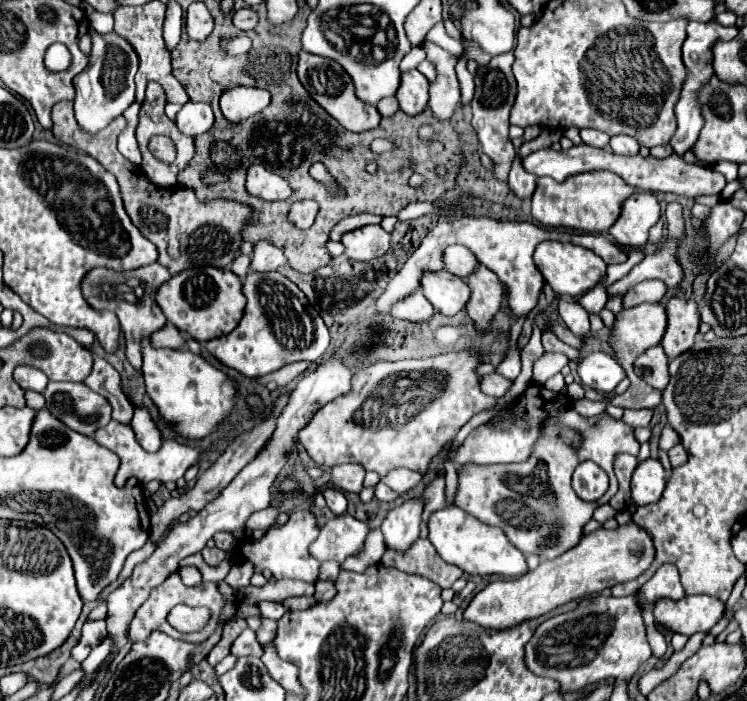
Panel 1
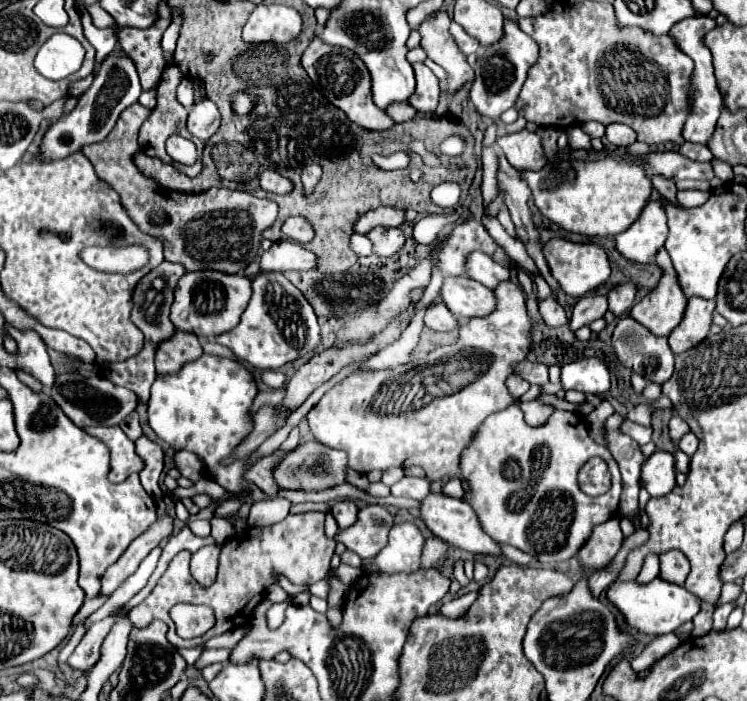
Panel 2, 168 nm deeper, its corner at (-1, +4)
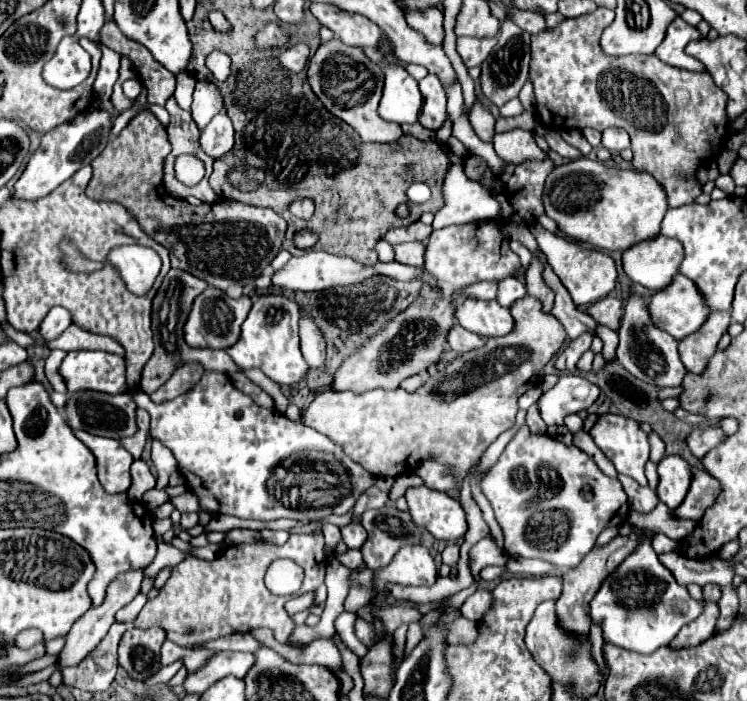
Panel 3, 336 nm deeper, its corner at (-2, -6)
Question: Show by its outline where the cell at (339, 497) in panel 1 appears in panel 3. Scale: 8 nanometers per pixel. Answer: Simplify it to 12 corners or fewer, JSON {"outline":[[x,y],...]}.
{"outline":[[360,524],[342,528],[348,548],[364,546],[368,534]]}

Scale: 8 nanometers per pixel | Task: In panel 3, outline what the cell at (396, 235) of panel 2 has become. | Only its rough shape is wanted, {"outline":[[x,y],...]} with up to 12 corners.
{"outline":[[422,242],[394,246],[396,260],[408,266],[424,266]]}

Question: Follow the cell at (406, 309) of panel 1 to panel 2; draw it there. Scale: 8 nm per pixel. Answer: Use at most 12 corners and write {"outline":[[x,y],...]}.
{"outline":[[443,302],[425,312],[425,326],[439,332],[457,328],[457,318]]}

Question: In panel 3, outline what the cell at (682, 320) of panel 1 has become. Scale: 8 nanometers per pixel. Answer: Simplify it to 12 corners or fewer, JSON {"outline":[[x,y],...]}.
{"outline":[[712,312],[680,340],[688,372],[702,374],[730,326],[730,312]]}

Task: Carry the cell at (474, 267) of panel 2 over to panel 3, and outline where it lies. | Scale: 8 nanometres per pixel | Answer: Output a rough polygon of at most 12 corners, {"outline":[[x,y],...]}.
{"outline":[[518,278],[500,282],[498,302],[510,308],[526,296],[526,288]]}

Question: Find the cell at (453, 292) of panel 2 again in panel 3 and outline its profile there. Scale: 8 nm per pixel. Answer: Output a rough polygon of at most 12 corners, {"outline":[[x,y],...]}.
{"outline":[[466,300],[460,326],[482,338],[514,330],[510,310],[496,300]]}

